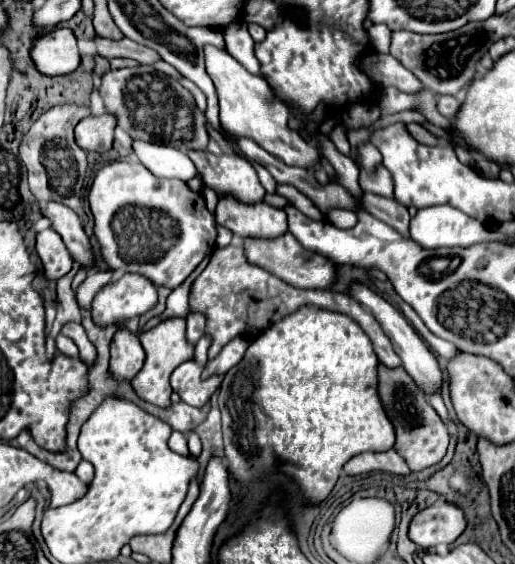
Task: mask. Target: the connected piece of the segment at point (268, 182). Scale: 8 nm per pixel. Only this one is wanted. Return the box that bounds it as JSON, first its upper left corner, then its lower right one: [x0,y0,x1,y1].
[245,156,277,194]

